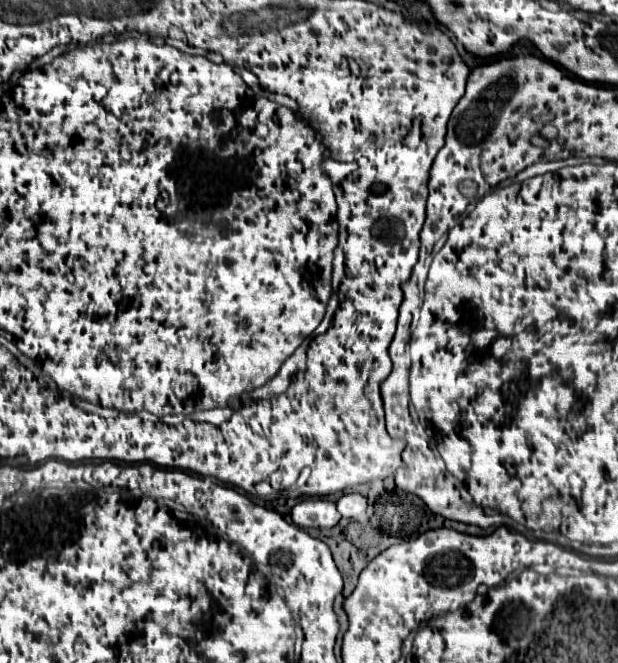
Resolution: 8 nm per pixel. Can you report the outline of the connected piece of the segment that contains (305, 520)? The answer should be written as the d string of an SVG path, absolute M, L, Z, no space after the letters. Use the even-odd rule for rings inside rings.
M303 500L291 510L291 520L299 528L333 528L339 518L335 504L325 500Z

